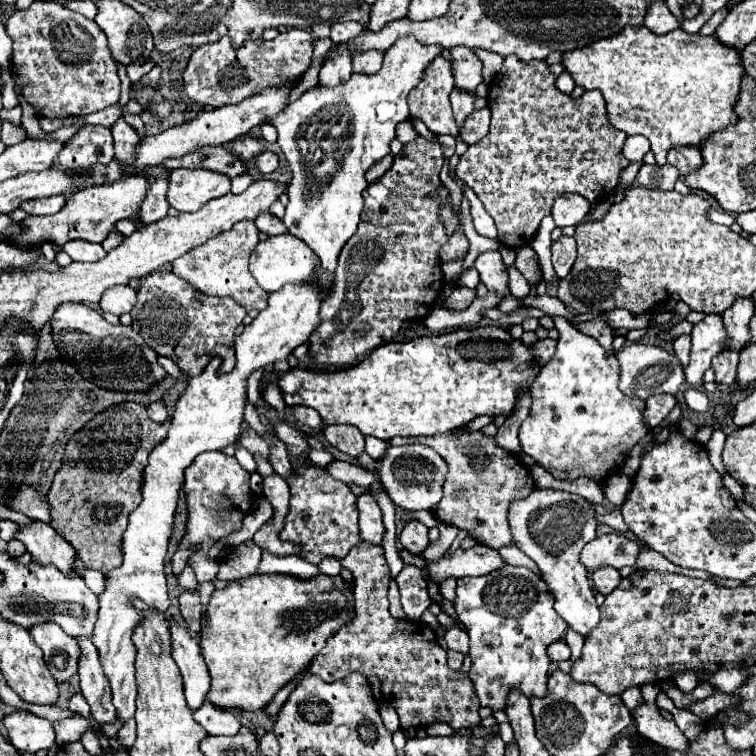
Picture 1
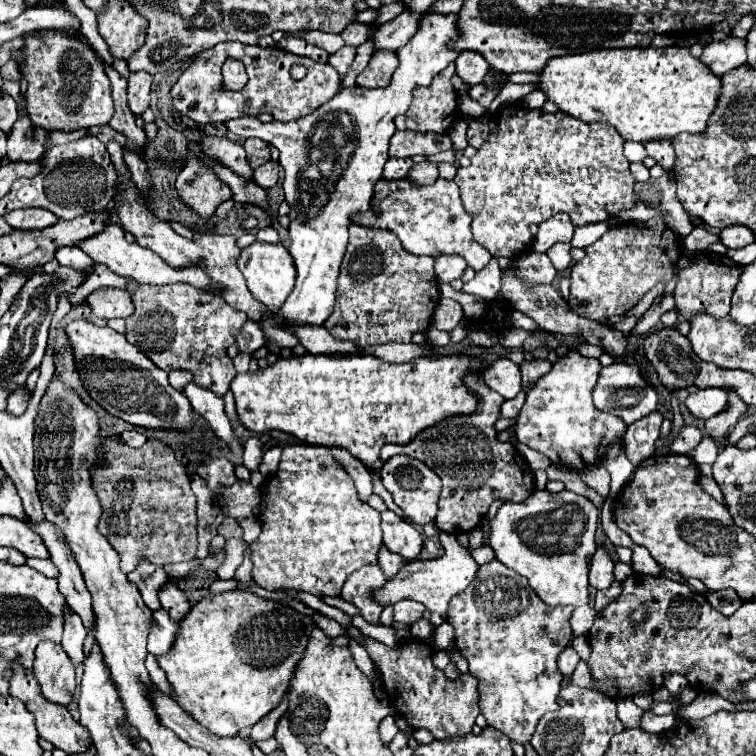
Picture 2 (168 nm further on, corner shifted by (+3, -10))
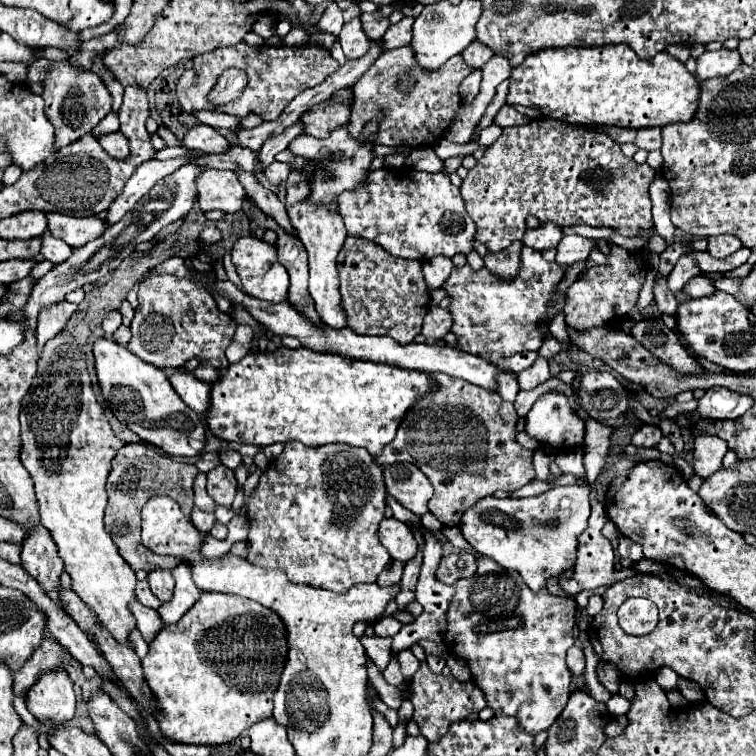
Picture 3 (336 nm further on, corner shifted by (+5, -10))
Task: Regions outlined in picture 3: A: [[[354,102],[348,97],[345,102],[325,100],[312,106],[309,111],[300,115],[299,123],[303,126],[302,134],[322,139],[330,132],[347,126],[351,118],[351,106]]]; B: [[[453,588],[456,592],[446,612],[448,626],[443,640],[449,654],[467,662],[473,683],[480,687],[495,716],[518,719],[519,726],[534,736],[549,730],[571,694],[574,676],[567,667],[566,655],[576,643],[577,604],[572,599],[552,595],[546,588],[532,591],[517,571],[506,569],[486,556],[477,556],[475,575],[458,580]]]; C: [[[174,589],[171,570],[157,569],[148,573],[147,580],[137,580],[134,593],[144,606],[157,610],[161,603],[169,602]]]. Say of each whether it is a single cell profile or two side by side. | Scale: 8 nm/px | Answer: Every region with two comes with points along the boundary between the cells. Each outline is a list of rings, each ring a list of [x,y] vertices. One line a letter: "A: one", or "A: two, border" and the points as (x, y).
A: one
B: one
C: two, border (147, 580), (149, 589), (161, 602)

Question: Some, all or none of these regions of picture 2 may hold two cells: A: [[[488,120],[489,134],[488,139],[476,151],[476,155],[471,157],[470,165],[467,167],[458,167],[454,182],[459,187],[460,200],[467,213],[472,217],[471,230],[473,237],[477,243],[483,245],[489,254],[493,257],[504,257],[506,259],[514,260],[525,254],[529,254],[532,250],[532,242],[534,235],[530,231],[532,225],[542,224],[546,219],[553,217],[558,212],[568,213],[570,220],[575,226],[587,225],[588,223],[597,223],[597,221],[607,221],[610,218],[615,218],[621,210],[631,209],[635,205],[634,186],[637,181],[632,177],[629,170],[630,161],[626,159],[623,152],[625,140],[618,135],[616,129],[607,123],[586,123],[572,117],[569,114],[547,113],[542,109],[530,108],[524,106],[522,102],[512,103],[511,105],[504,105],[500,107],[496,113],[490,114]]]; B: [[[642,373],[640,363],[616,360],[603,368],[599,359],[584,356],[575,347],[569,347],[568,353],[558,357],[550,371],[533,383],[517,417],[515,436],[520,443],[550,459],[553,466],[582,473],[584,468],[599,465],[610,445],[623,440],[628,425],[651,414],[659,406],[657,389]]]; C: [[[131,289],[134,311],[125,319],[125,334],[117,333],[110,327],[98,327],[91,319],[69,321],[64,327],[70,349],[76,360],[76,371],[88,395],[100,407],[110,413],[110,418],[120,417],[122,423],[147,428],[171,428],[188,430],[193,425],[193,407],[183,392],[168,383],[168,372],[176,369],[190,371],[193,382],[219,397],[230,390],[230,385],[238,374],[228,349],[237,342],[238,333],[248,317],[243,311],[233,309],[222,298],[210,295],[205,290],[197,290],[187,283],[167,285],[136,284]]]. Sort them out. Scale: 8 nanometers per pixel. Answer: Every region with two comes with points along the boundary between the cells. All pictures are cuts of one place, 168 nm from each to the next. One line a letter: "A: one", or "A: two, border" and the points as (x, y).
A: one
B: two, border (603, 368), (592, 387), (592, 402), (598, 409), (614, 414), (627, 425)
C: two, border (125, 334), (124, 336), (129, 342), (167, 372)

